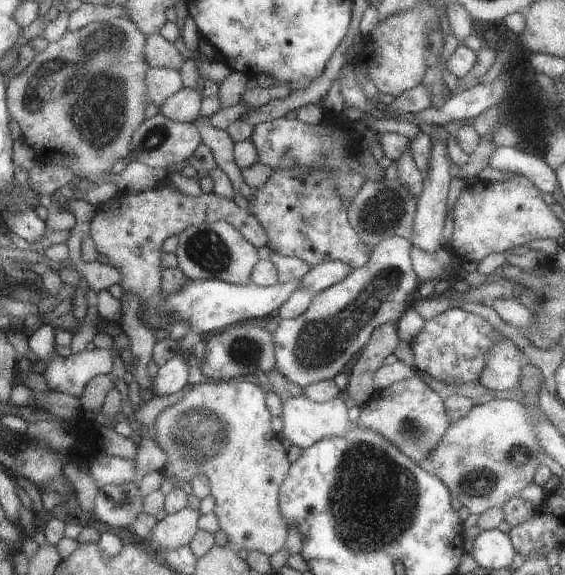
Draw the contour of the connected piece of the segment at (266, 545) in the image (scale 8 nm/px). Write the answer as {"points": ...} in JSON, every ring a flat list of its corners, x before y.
{"points":[[253,378,243,379,241,382,218,383,218,385,216,385,216,383,200,383,199,385,195,385,194,389,188,392,185,398,178,401,178,403,174,403,171,407,166,408,158,416,155,423,156,429,158,429,158,445,169,458,169,462,166,461,167,466,164,470,166,469,174,474,174,477,190,483,195,480,198,473,208,475,212,483,212,495,214,495,216,501,218,501,218,507,216,507,215,513,218,513,218,517,220,517,222,530,228,535,230,545,244,553,252,549,258,549,258,551,262,551,262,553,266,553,266,555,272,557,284,549,284,545,286,545,286,541,288,541,288,537,290,537,290,523,288,523,288,519,284,519,284,513,282,513,282,487,284,487,286,479,289,478,289,473,293,466,290,457,288,457,286,445,280,443,282,439,278,437,278,433,276,433,274,427,272,427,272,413,270,413,270,407,268,407,268,403,266,403,266,399,268,399,267,394,268,392,265,391,265,388]]}

